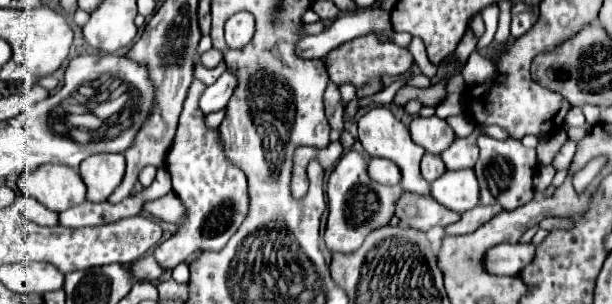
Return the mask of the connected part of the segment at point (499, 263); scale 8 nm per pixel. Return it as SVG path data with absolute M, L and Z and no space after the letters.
M497 244L485 256L485 270L499 276L517 276L535 256L533 244Z

